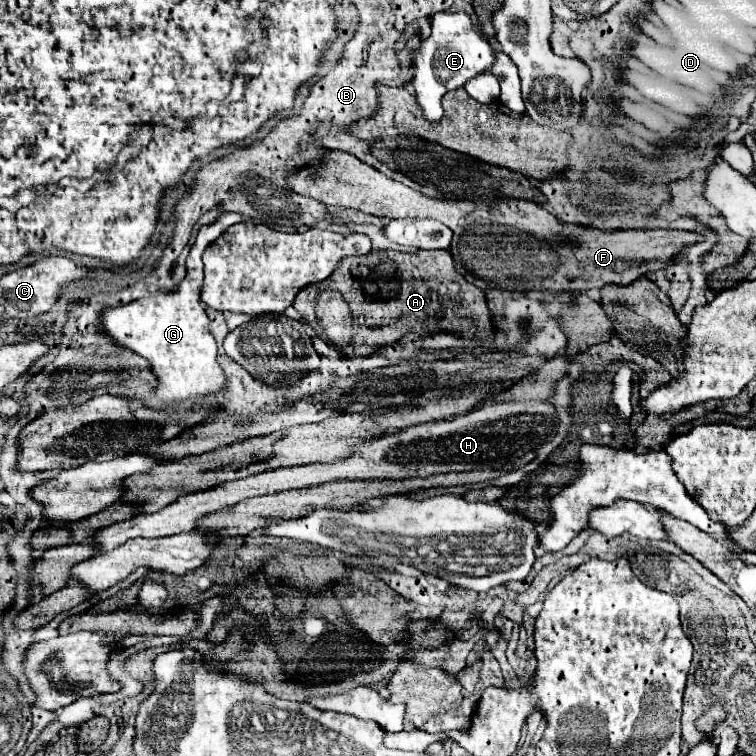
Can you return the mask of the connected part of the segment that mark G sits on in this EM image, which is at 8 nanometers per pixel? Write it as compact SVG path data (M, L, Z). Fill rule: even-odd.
M225 211L213 223L199 227L195 243L187 255L187 275L173 291L143 297L119 307L105 307L99 313L99 325L105 327L107 335L111 335L111 341L117 347L129 349L149 361L157 379L155 395L163 405L175 405L185 399L197 401L205 395L225 391L227 387L227 377L217 363L215 337L207 329L209 317L199 299L203 289L201 255L209 243L213 243L229 225L237 221L245 221L245 217L241 213Z

